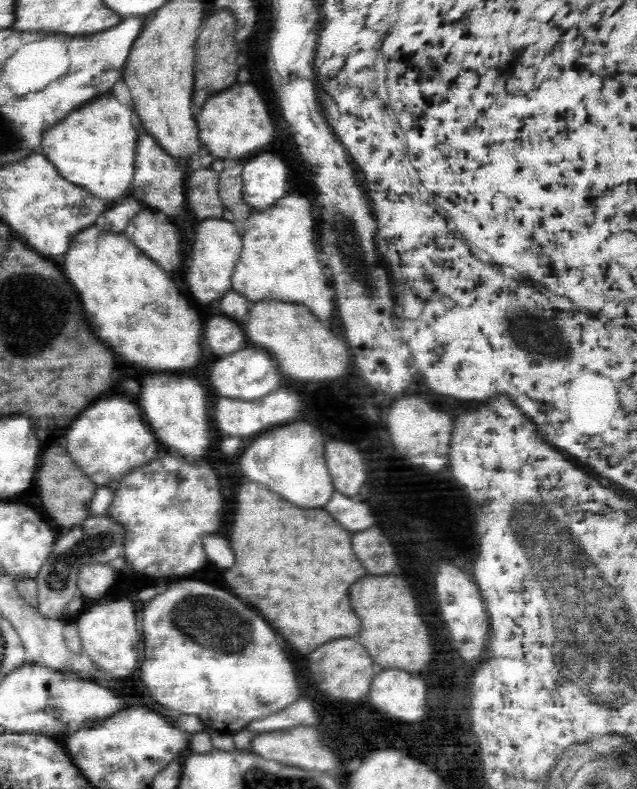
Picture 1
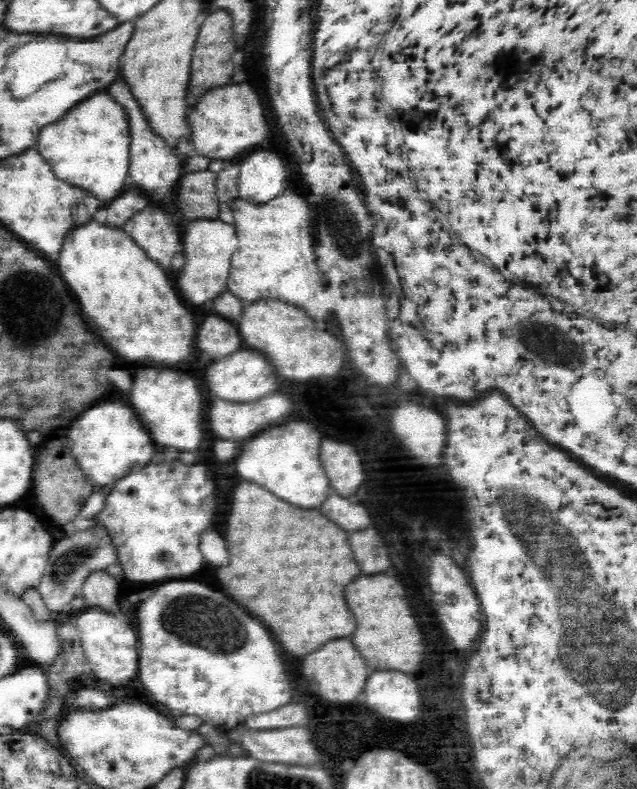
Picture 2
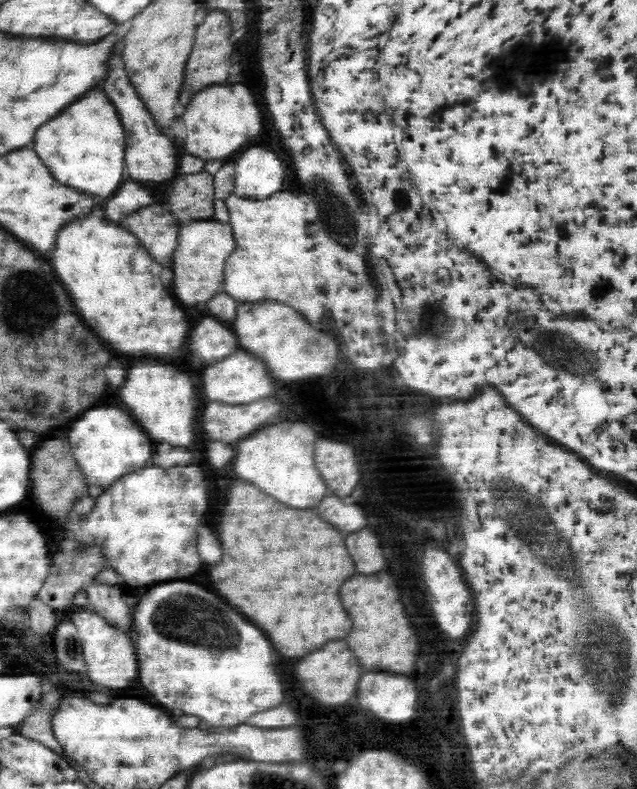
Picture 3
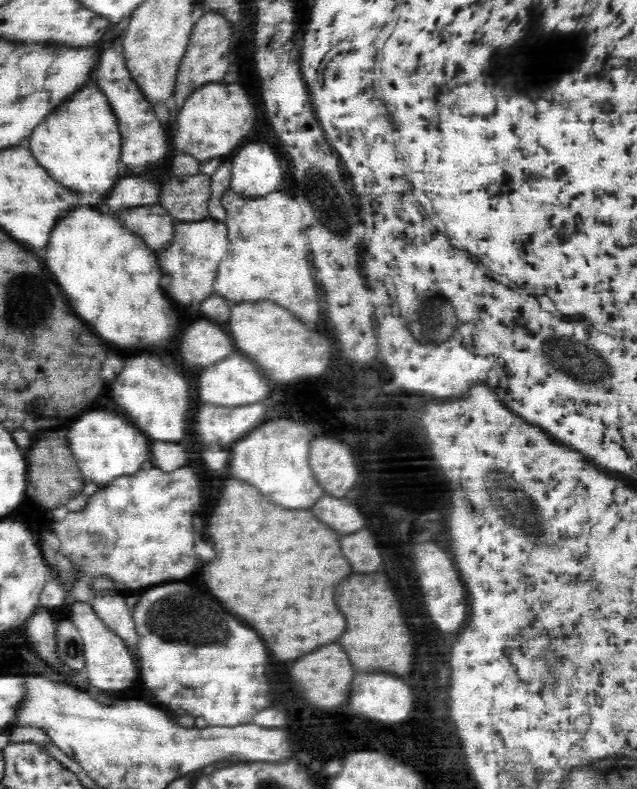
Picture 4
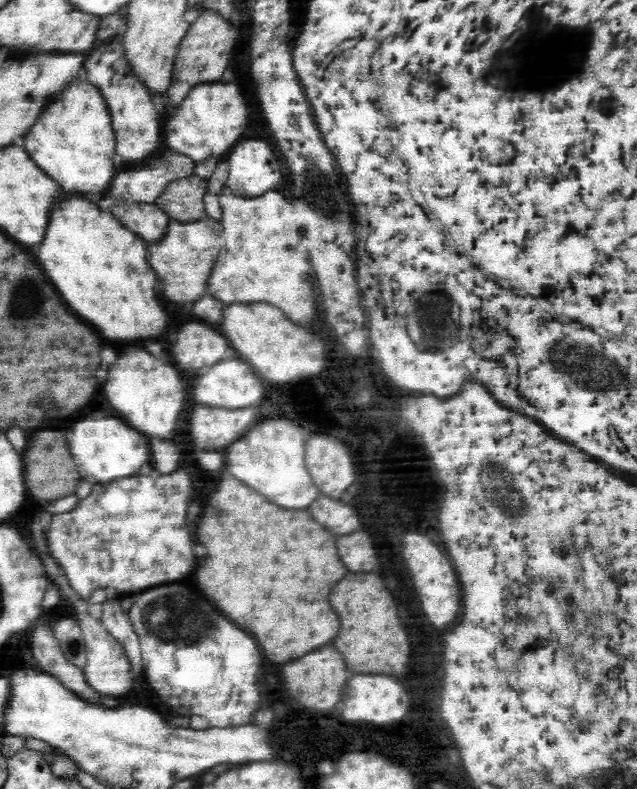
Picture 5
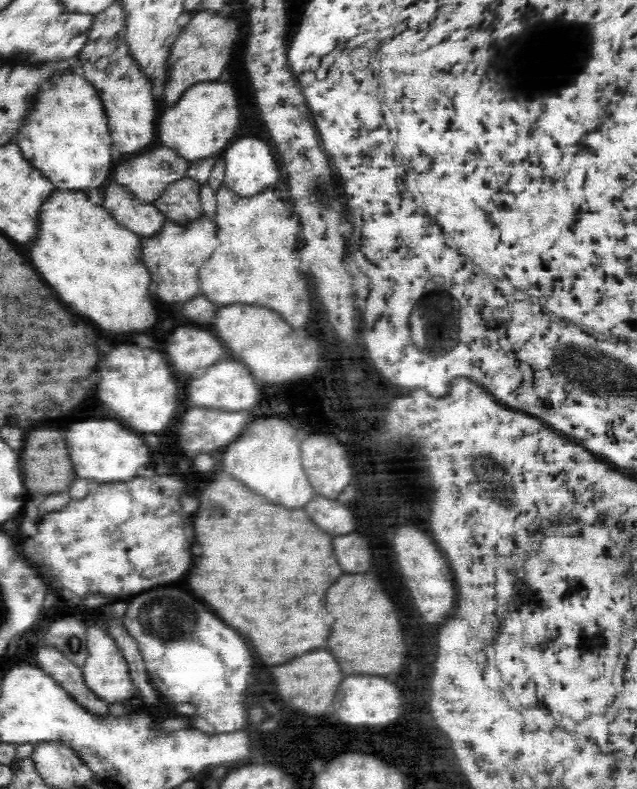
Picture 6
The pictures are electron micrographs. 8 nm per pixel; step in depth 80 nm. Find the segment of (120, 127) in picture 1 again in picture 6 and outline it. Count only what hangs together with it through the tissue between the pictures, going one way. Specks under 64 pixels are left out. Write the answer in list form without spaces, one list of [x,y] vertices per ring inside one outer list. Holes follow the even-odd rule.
[[[76,67],[68,68],[72,72],[56,74],[52,78],[52,84],[46,84],[48,88],[40,88],[36,94],[36,108],[32,108],[32,116],[28,116],[28,124],[20,128],[16,136],[16,145],[24,159],[30,161],[34,168],[44,172],[52,184],[56,184],[58,190],[86,190],[93,188],[98,190],[106,180],[109,180],[112,174],[112,154],[110,154],[110,134],[106,128],[106,114],[100,98],[99,92],[96,92],[92,85],[88,83]]]

